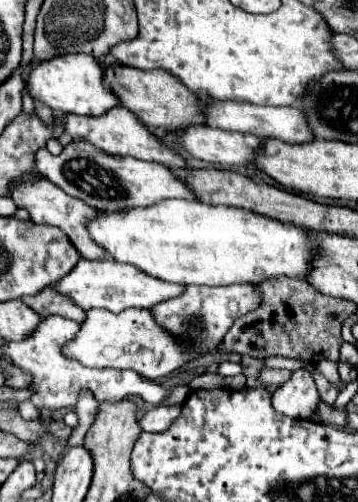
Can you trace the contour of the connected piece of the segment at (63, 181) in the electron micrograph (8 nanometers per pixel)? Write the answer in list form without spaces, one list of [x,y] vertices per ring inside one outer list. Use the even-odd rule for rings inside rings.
[[[74,140],[68,146],[64,146],[62,154],[58,156],[50,154],[48,148],[40,148],[36,152],[36,168],[44,178],[54,182],[58,188],[98,210],[152,206],[166,198],[194,200],[194,194],[188,190],[188,186],[184,186],[184,182],[168,168],[154,162],[136,160],[132,156],[112,156],[80,140]]]

